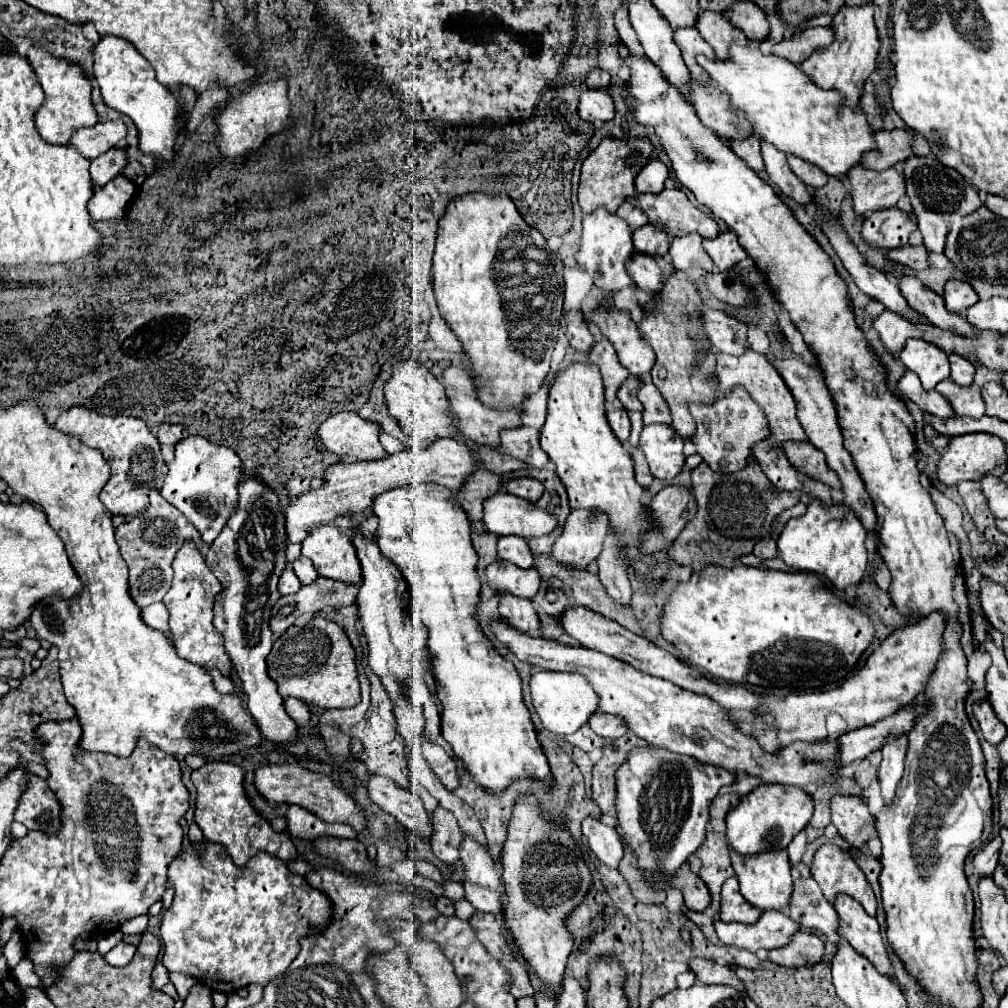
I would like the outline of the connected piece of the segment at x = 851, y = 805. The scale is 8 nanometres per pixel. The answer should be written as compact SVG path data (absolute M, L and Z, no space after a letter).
M835 795L831 799L831 823L837 827L839 835L853 847L861 849L867 841L877 837L875 817L869 813L861 797Z

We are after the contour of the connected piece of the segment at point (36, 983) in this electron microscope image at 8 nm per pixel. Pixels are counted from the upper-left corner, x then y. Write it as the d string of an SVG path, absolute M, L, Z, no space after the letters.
M23 955L23 959L15 965L15 979L25 985L25 987L35 987L35 989L43 989L41 985L41 977L35 973L33 963L27 955Z

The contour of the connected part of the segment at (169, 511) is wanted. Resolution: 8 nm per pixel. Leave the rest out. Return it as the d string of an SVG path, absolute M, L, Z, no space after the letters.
M151 489L147 509L143 513L137 513L133 519L121 523L115 531L121 555L129 565L129 597L141 609L161 601L163 595L169 591L171 561L183 541L193 539L197 545L201 545L199 531L195 531L195 527L183 517L183 513L179 513L179 509L165 501L157 489Z

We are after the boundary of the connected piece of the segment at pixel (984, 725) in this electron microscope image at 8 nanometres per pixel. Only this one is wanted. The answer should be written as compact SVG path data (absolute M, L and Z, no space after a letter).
M981 699L973 705L973 713L975 713L975 719L979 721L981 725L981 731L983 731L983 737L997 745L999 741L1003 741L1003 737L1007 735L1007 727L1003 725L1003 721L999 721L995 717L995 711L991 709L991 703L987 699Z

